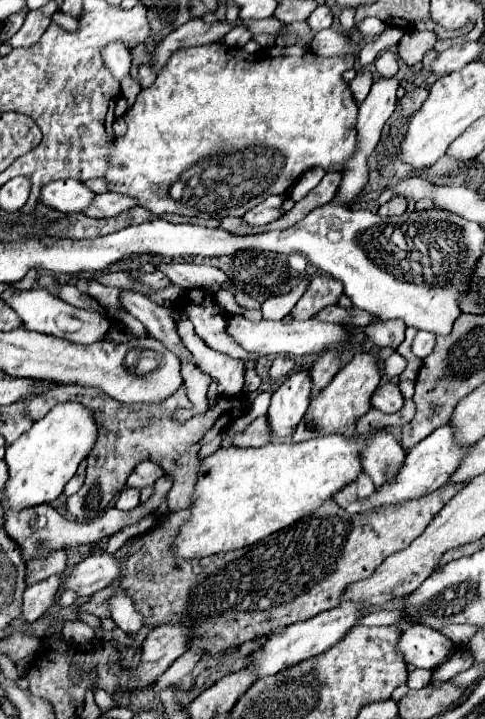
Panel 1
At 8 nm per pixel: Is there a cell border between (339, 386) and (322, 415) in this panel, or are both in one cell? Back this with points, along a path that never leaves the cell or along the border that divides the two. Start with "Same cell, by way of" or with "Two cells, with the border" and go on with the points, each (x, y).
Same cell, by way of (320, 409)

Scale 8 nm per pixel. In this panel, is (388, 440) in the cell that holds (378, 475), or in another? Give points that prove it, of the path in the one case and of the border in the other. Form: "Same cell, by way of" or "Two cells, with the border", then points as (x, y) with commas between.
Same cell, by way of (371, 463)

